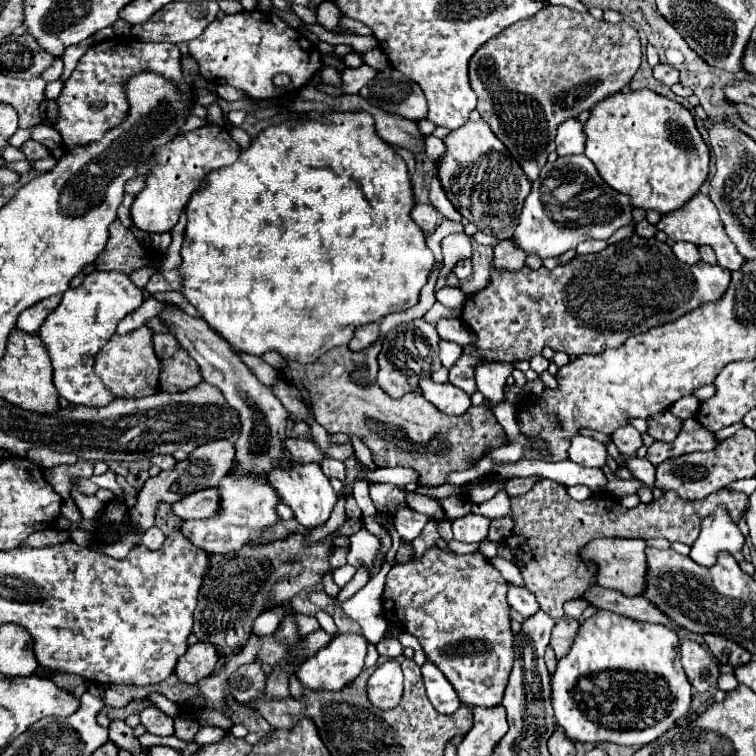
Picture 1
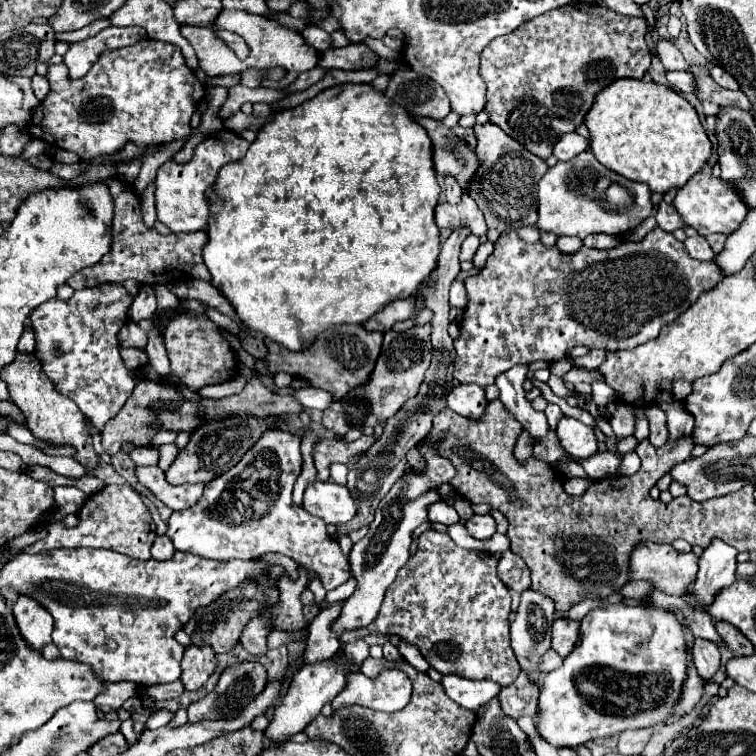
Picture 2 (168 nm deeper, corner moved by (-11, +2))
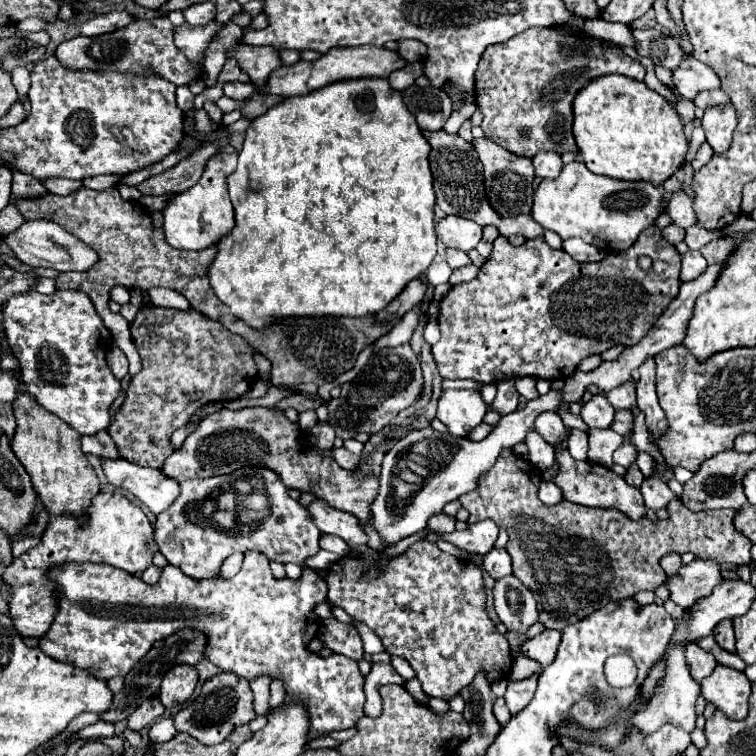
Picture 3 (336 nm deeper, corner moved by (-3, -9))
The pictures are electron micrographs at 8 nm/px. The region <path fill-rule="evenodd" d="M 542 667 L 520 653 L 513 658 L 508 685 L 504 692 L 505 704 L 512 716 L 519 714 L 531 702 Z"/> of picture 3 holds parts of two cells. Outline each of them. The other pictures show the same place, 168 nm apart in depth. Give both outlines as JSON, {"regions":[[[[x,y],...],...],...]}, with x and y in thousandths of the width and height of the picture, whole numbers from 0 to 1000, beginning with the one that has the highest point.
{"regions":[[[[688,864],[687,868],[679,870],[672,899],[687,901],[698,897],[700,893],[714,889],[717,889],[717,882],[709,874]]],[[[708,890],[687,901],[672,899],[667,925],[677,947],[687,944],[702,929],[712,906],[713,893],[714,890]]]]}

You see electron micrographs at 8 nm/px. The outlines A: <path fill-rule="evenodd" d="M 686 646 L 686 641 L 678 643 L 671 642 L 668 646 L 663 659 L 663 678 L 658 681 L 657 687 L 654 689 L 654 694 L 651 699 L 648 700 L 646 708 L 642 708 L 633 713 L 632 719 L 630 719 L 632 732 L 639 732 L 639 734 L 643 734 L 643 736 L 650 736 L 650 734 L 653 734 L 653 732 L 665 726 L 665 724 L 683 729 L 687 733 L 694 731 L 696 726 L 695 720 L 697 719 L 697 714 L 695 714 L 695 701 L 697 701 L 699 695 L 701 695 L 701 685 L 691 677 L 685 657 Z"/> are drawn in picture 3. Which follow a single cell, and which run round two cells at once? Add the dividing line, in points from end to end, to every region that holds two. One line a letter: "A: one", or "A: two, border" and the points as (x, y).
A: one

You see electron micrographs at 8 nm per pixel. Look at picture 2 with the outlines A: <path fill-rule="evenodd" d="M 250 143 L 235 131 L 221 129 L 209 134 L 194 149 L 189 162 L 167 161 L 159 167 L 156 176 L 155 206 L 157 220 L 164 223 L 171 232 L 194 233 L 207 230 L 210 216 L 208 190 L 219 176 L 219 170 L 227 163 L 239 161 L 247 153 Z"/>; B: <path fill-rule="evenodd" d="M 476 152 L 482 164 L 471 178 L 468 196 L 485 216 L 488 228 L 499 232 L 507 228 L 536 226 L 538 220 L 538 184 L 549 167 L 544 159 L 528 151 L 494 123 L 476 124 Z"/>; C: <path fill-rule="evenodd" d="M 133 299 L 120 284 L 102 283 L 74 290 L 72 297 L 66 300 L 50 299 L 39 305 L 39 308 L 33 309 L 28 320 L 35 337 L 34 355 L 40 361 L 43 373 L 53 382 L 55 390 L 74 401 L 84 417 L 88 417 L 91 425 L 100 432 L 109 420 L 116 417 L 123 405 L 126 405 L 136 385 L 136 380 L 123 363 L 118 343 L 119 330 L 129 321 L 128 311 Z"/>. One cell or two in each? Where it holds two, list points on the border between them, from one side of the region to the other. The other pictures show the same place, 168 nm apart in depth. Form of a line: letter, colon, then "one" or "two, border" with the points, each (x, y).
A: one
B: one
C: one

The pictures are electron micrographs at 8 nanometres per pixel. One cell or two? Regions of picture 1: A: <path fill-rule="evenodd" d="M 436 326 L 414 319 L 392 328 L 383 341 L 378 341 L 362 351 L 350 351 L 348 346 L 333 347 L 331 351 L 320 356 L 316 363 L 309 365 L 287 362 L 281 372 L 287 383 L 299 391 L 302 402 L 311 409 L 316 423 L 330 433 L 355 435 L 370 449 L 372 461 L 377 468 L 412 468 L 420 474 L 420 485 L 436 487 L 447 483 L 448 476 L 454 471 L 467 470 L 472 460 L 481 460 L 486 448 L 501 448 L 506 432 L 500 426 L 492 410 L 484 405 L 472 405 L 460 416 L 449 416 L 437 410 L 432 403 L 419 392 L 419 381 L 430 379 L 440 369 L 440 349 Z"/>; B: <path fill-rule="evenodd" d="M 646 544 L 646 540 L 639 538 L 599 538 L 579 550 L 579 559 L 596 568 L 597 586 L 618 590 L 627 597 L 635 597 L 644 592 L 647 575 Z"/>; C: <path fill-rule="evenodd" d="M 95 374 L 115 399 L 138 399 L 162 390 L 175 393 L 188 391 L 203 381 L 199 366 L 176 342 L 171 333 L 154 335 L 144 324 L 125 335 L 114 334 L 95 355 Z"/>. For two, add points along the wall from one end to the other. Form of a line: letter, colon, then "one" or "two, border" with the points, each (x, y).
A: two, border (380, 341), (376, 373), (379, 386), (393, 398), (417, 389)
B: one
C: two, border (154, 335), (152, 341), (155, 355), (159, 362), (158, 383), (160, 388)

